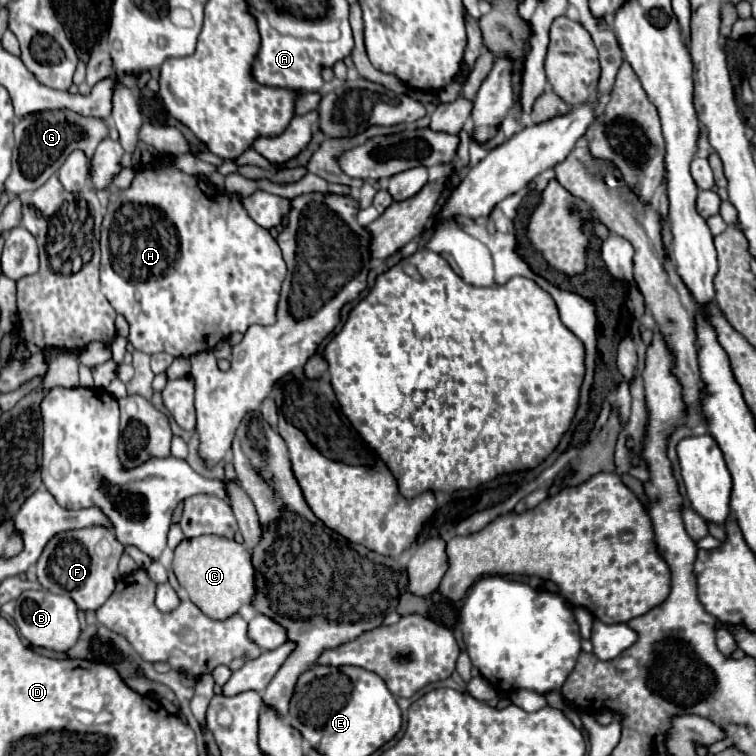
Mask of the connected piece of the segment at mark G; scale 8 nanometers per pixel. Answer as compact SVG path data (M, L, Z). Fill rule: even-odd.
M71 109L59 111L39 111L25 115L15 125L15 157L13 157L13 171L5 181L5 191L13 195L21 195L25 191L39 189L53 173L59 171L67 155L75 149L85 151L91 159L95 147L109 135L109 127L105 121L97 117L85 117L81 113L73 113Z

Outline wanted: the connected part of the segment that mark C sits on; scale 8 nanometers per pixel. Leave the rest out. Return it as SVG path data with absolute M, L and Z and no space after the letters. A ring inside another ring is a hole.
M219 535L183 539L175 549L173 571L179 585L187 591L189 599L207 617L213 617L217 621L225 621L225 617L237 613L241 605L251 605L257 593L251 551L235 539L225 539Z

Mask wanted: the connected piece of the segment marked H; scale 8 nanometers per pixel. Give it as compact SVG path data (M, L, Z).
M161 159L155 163L155 171L147 171L147 169L139 171L139 175L135 175L135 179L127 191L113 191L107 207L109 207L109 211L107 211L107 215L103 219L103 227L101 227L101 291L107 297L107 301L113 305L113 309L127 319L129 329L131 329L129 341L133 343L133 347L137 351L143 351L149 355L165 351L173 357L191 357L193 353L213 349L221 339L227 339L233 331L245 333L247 327L253 323L259 323L259 325L275 323L275 309L277 309L277 301L279 301L281 283L287 275L287 267L281 257L281 249L279 249L277 241L273 241L271 233L261 229L247 215L247 211L243 211L243 205L237 195L231 195L225 189L215 189L201 177L191 177L191 175L179 173L179 171L171 169L167 161Z

